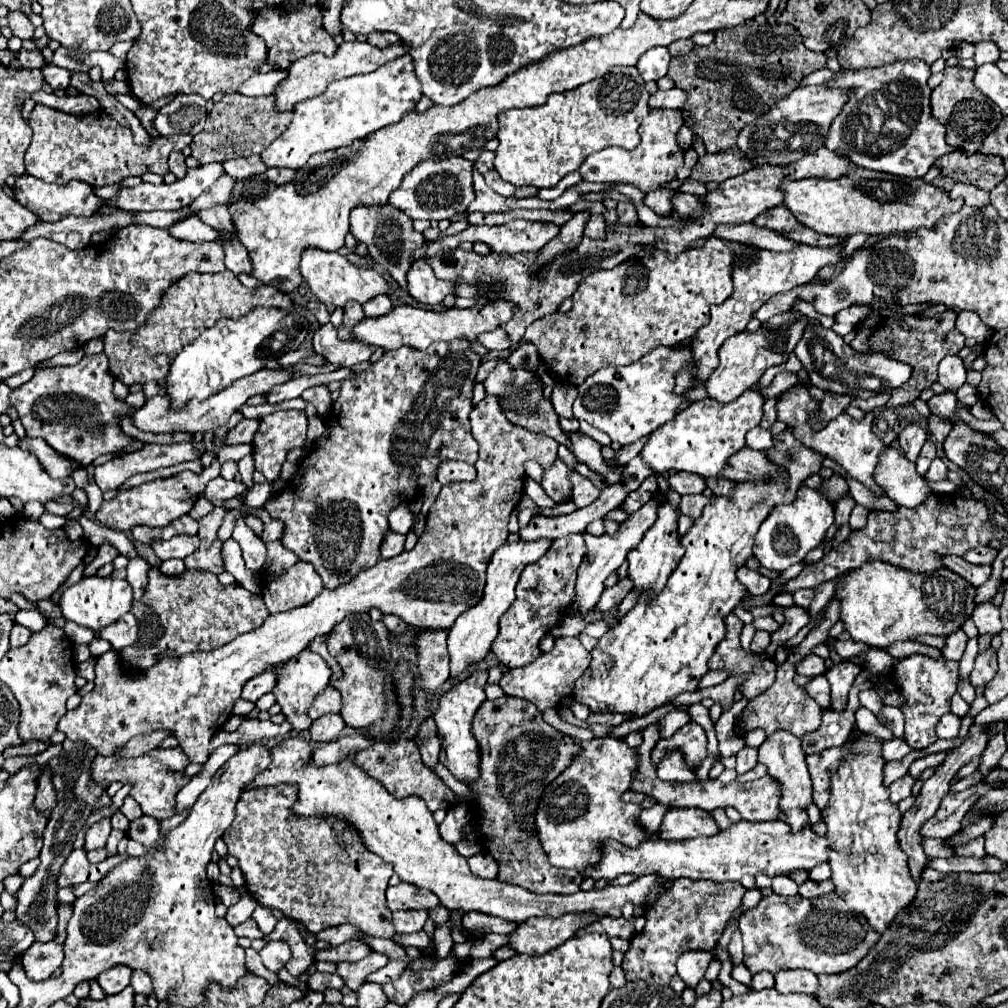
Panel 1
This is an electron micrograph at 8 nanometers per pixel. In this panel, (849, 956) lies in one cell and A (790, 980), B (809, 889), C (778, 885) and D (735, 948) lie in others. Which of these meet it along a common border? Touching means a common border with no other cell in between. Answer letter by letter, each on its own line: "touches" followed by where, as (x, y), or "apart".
A: touches (796, 968)
B: touches (814, 897)
C: touches (783, 895)
D: touches (741, 943)

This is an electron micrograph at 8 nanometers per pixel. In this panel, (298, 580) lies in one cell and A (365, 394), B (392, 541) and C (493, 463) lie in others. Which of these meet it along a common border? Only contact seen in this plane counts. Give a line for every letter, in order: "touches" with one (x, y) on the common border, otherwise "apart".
A: touches (314, 569)
B: apart
C: touches (298, 606)

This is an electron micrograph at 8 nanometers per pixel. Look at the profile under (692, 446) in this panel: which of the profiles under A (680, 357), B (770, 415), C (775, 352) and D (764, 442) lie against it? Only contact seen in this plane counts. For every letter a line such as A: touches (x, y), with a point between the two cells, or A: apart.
A: touches (663, 423)
B: touches (763, 412)
C: touches (729, 401)
D: touches (747, 431)

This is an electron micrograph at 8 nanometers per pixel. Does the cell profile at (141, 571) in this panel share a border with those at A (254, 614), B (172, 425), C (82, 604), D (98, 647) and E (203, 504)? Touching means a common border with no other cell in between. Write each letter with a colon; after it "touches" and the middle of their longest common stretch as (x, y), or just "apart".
A: touches (145, 587)
B: apart
C: touches (130, 587)
D: apart
E: apart

